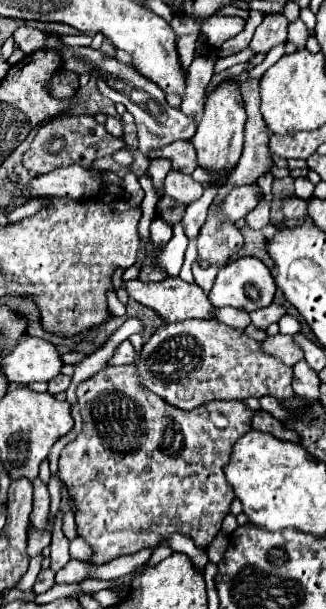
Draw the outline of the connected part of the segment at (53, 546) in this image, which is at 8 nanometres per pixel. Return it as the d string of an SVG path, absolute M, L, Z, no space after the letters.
M58 510L56 514L56 524L54 524L54 530L52 530L52 542L50 542L50 560L52 560L52 570L60 570L68 560L70 560L70 554L68 554L68 544L70 540L64 536L62 532L62 510Z

